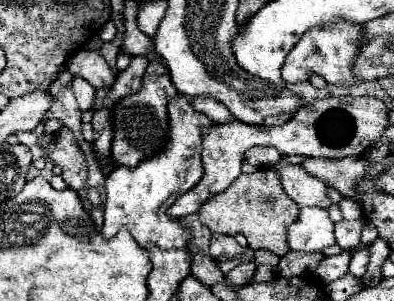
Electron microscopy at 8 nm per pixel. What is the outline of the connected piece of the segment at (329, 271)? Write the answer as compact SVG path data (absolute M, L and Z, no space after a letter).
M343 250L338 255L326 256L320 266L316 268L316 276L322 278L326 284L342 278L348 272L353 250Z

